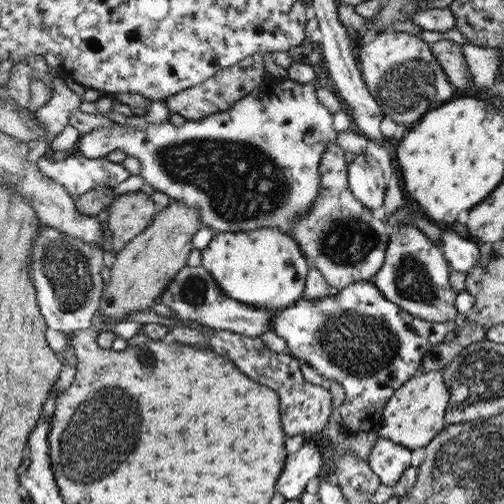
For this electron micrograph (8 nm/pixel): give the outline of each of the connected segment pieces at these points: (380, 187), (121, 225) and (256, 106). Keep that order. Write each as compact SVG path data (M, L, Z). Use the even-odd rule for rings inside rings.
M358 153L354 160L349 164L349 182L351 184L351 190L355 194L356 200L362 202L367 208L378 209L384 202L384 188L386 188L386 182L384 182L384 172L380 166L368 166L368 162L372 162L372 158L368 160L368 154Z
M135 191L118 196L107 211L108 229L112 232L112 237L128 243L151 224L156 206L148 194Z
M268 80L264 82L262 86L256 87L254 93L248 93L244 98L240 99L230 110L212 114L200 120L188 120L179 128L173 126L170 121L164 121L158 125L148 124L147 128L142 131L130 127L128 124L115 123L112 127L99 127L83 135L80 134L73 149L74 152L90 159L106 157L109 152L117 148L124 151L126 157L134 156L138 158L142 165L139 176L142 176L145 182L152 185L156 191L158 190L158 192L166 194L170 200L176 200L176 202L182 202L182 204L196 208L196 210L200 211L202 225L206 225L206 228L210 228L215 233L252 231L256 230L256 228L268 226L278 228L282 232L290 232L295 222L297 222L300 217L304 217L304 215L314 207L315 201L319 197L320 188L322 188L322 174L319 169L322 167L323 155L327 151L327 146L331 142L336 143L337 139L338 132L334 127L334 115L323 104L320 104L320 101L317 99L316 83L300 84L293 81L289 84L281 80ZM316 130L321 132L321 137L318 142L306 144L306 142L304 142L304 134L310 134L310 132L316 134Z

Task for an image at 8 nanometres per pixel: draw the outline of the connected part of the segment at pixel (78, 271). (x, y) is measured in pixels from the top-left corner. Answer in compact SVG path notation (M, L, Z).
M42 224L41 227L31 248L29 277L33 280L40 314L44 316L47 328L60 330L69 339L75 330L92 327L92 317L99 310L105 288L105 282L100 275L104 265L103 250L96 245L84 244L80 238L71 239L62 232L50 228L51 226Z

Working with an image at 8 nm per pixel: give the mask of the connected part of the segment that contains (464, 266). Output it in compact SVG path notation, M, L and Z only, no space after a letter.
M444 228L441 236L440 249L443 250L443 255L447 259L447 263L450 265L450 270L461 272L462 274L467 274L477 266L481 257L481 246L476 243L473 239L462 238L460 234L452 232L452 230L447 230Z

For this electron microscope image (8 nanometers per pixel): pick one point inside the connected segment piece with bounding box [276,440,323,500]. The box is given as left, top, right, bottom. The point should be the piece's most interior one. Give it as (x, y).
(305, 464)

